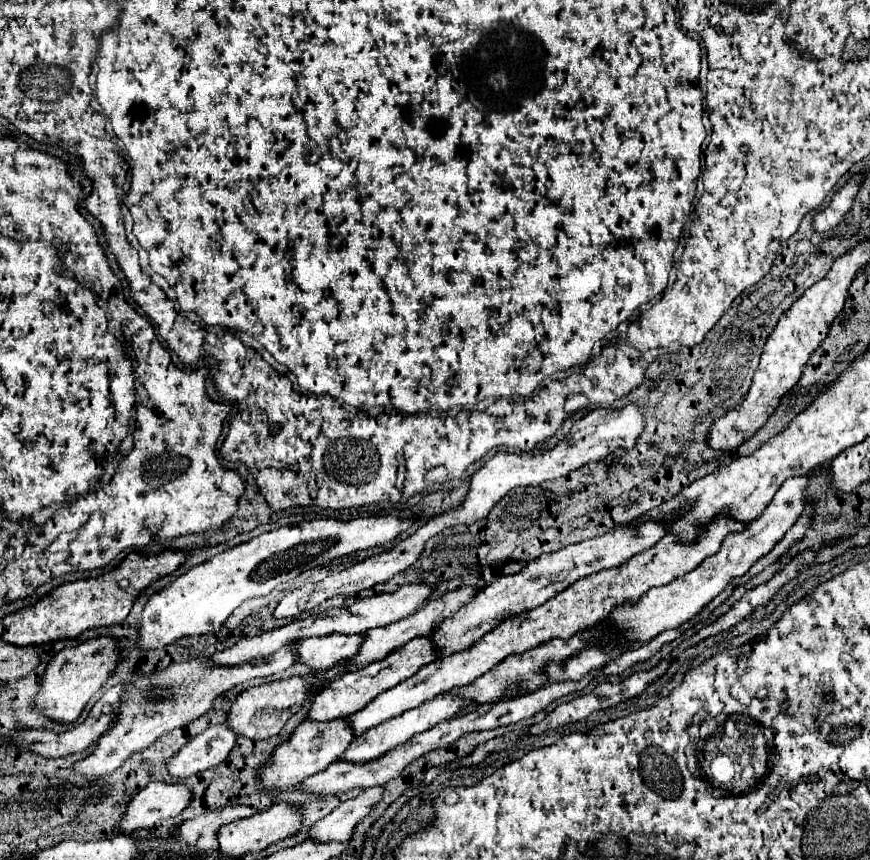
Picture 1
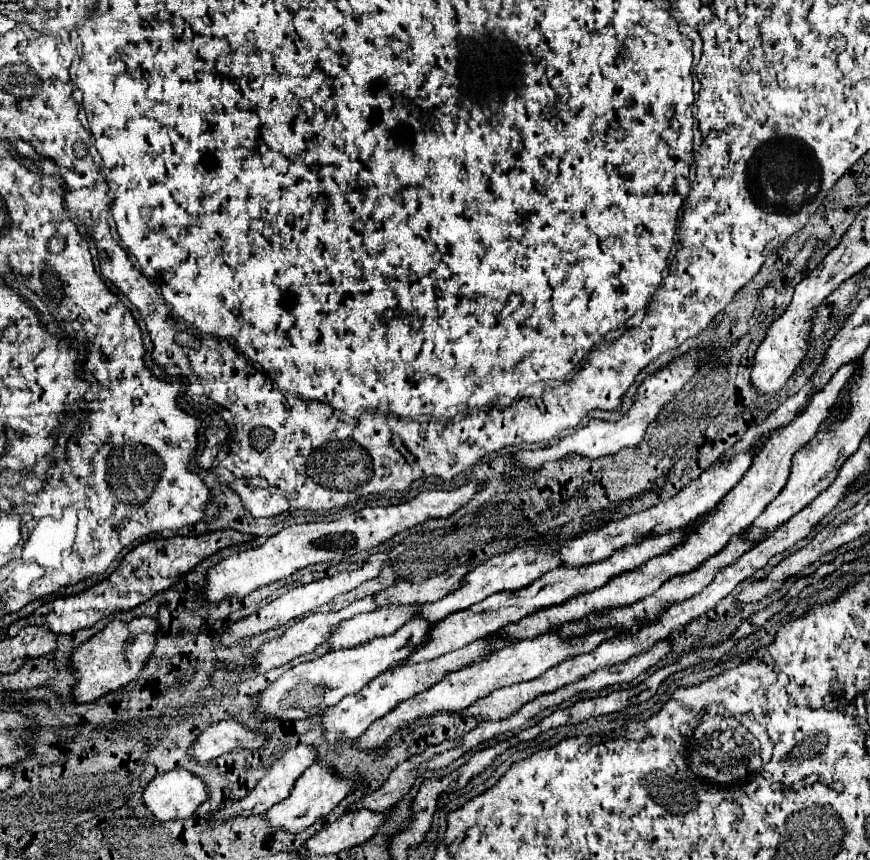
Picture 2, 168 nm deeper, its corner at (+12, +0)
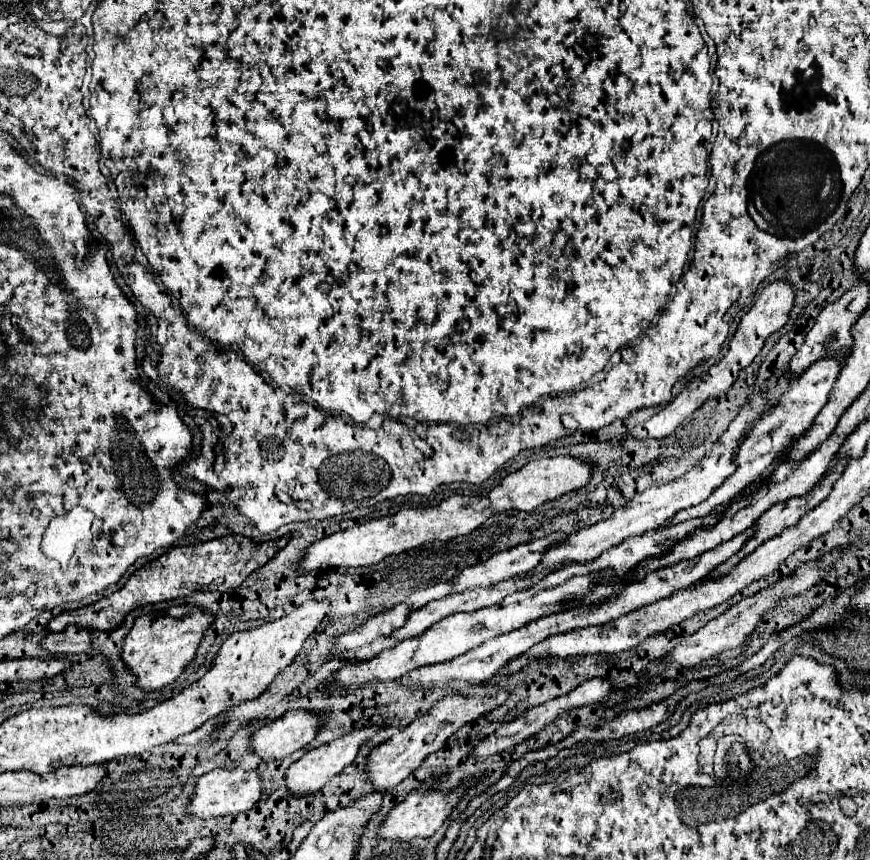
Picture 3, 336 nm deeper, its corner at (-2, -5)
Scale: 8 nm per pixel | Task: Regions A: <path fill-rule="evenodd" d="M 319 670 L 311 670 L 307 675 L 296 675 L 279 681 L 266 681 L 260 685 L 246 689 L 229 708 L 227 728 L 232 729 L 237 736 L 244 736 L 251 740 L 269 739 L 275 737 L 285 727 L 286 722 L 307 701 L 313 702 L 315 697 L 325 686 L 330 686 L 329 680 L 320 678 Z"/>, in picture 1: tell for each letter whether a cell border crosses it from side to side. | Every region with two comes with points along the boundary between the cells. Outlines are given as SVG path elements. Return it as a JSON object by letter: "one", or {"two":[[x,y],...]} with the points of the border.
{"A":"one"}

